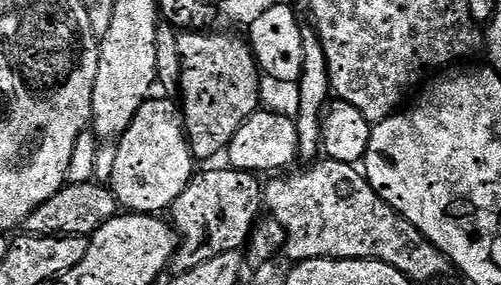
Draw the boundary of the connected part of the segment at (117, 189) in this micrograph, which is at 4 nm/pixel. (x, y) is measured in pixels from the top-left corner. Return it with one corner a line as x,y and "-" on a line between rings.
154,96
138,109
132,124
122,133
108,185
123,211
158,216
169,211
180,192
188,188
196,173
194,165
196,159
190,150
179,103

